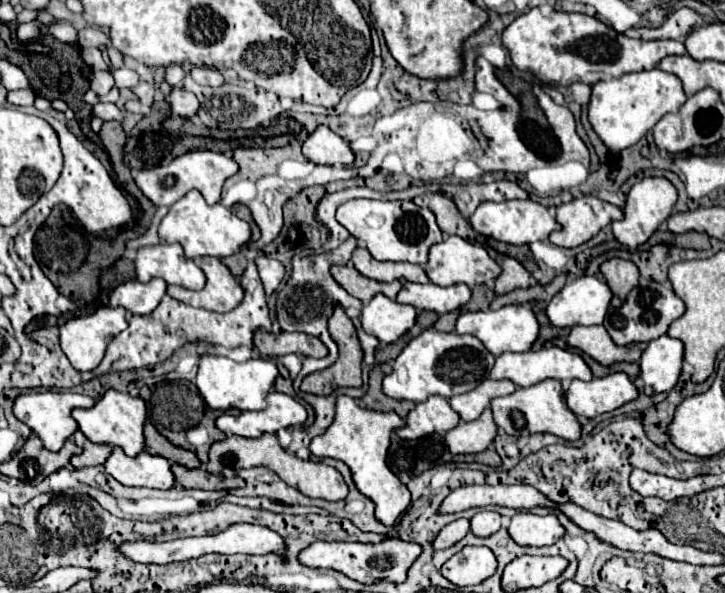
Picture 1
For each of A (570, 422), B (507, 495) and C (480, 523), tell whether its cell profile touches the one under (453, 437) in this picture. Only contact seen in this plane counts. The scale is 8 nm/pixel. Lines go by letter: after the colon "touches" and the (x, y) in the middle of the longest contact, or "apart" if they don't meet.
A: touches (493, 419)
B: apart
C: apart

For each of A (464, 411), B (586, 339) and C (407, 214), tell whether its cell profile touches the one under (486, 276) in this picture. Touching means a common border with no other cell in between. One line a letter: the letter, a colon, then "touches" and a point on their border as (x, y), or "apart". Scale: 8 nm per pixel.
A: apart
B: apart
C: touches (429, 249)

